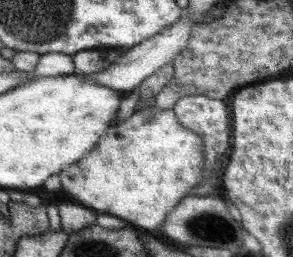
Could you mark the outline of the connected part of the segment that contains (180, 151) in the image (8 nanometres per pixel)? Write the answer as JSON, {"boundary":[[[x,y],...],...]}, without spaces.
{"boundary":[[[146,106],[145,109],[136,111],[132,116],[126,119],[126,121],[111,126],[106,131],[106,136],[97,142],[93,150],[94,154],[88,154],[86,158],[82,158],[82,162],[76,162],[74,166],[70,166],[70,170],[62,170],[61,173],[58,173],[61,180],[61,188],[64,189],[64,192],[66,192],[73,201],[80,202],[80,204],[84,204],[84,206],[96,210],[98,214],[114,214],[114,216],[126,220],[128,224],[138,226],[139,229],[143,229],[144,232],[149,233],[156,233],[160,230],[161,226],[165,224],[166,217],[184,200],[184,196],[186,196],[194,186],[200,184],[200,180],[202,180],[203,177],[203,170],[205,170],[205,144],[201,135],[196,134],[196,132],[190,130],[189,127],[186,127],[177,118],[177,115],[174,114],[173,109],[164,110],[154,106]]]}

